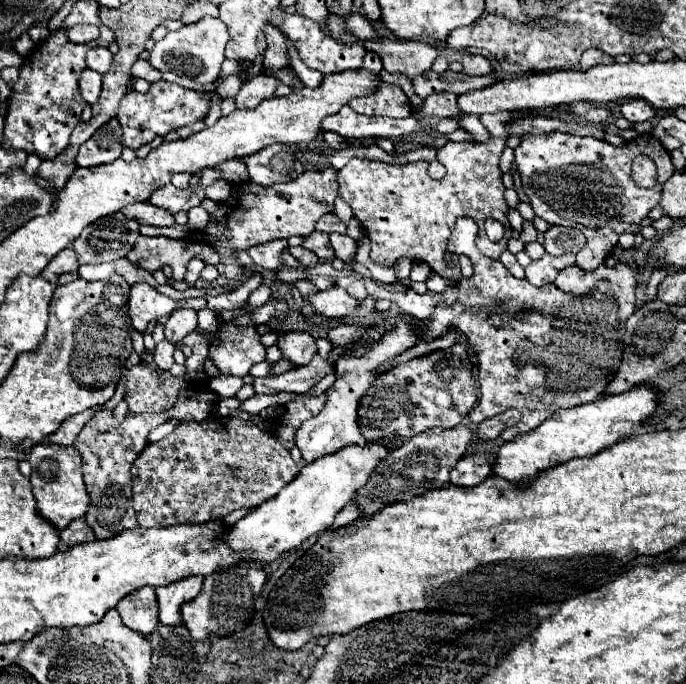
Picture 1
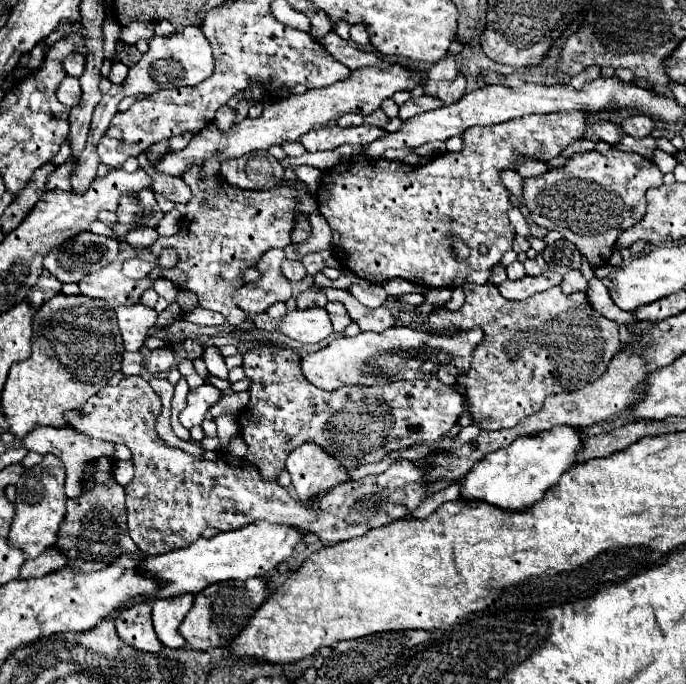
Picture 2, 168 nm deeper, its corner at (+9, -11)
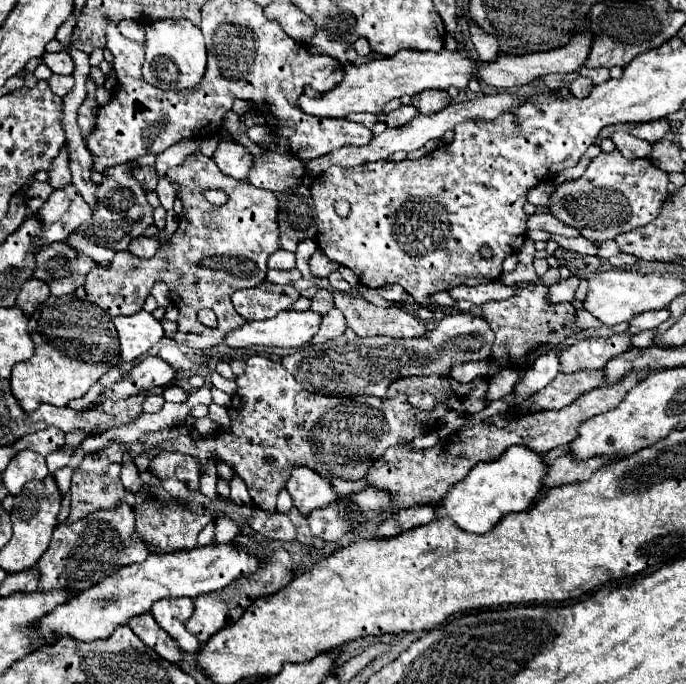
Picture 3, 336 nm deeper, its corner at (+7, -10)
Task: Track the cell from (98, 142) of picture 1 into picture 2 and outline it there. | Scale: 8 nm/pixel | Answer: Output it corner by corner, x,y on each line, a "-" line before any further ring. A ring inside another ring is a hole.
69,159
65,165
57,167
57,169
49,175
49,179
47,179
47,183
45,183
45,189
47,189
47,191
57,191
57,189
69,191
69,175
71,175
73,169
75,169
75,161
73,161
73,159

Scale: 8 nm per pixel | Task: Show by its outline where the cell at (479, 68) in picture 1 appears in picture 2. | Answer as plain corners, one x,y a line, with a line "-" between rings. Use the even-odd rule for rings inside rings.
459,75
455,81
427,81
425,95
441,99
443,105
451,105
465,93
465,77

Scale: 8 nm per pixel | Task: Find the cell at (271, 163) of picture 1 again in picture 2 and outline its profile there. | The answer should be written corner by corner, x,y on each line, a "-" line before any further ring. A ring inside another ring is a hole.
255,151
239,159
225,159
221,177
239,189
271,189
283,183
283,167
267,151

